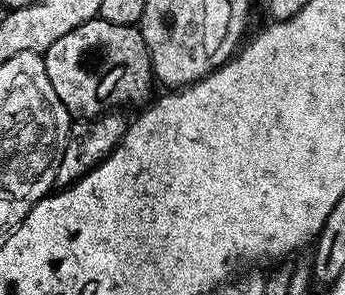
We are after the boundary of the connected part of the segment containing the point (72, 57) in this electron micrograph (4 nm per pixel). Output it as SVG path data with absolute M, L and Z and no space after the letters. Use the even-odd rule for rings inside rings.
M100 19L88 21L75 27L75 31L67 31L63 39L55 39L55 43L47 47L43 56L47 67L47 79L51 79L55 95L59 95L65 110L77 119L99 117L102 113L120 110L125 107L121 105L133 105L136 101L148 102L149 92L152 91L153 85L155 86L149 48L140 28L135 25L107 23Z

